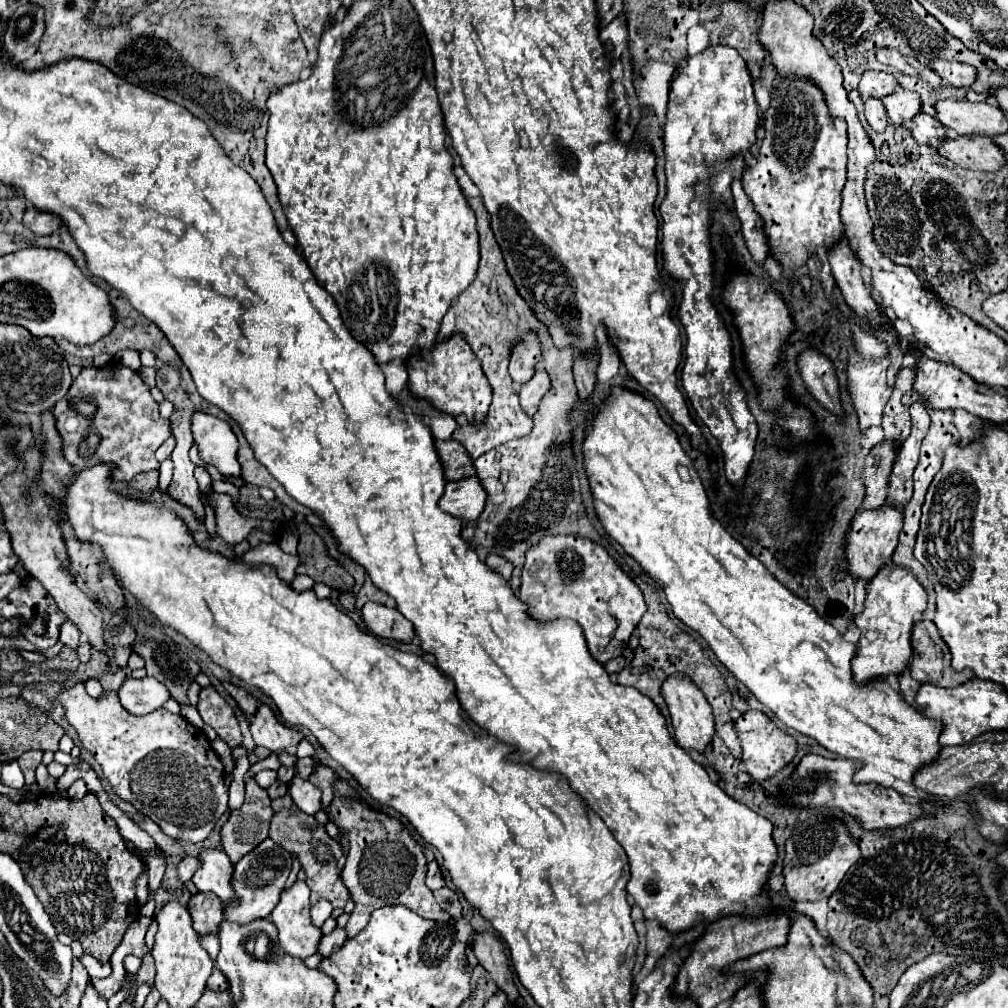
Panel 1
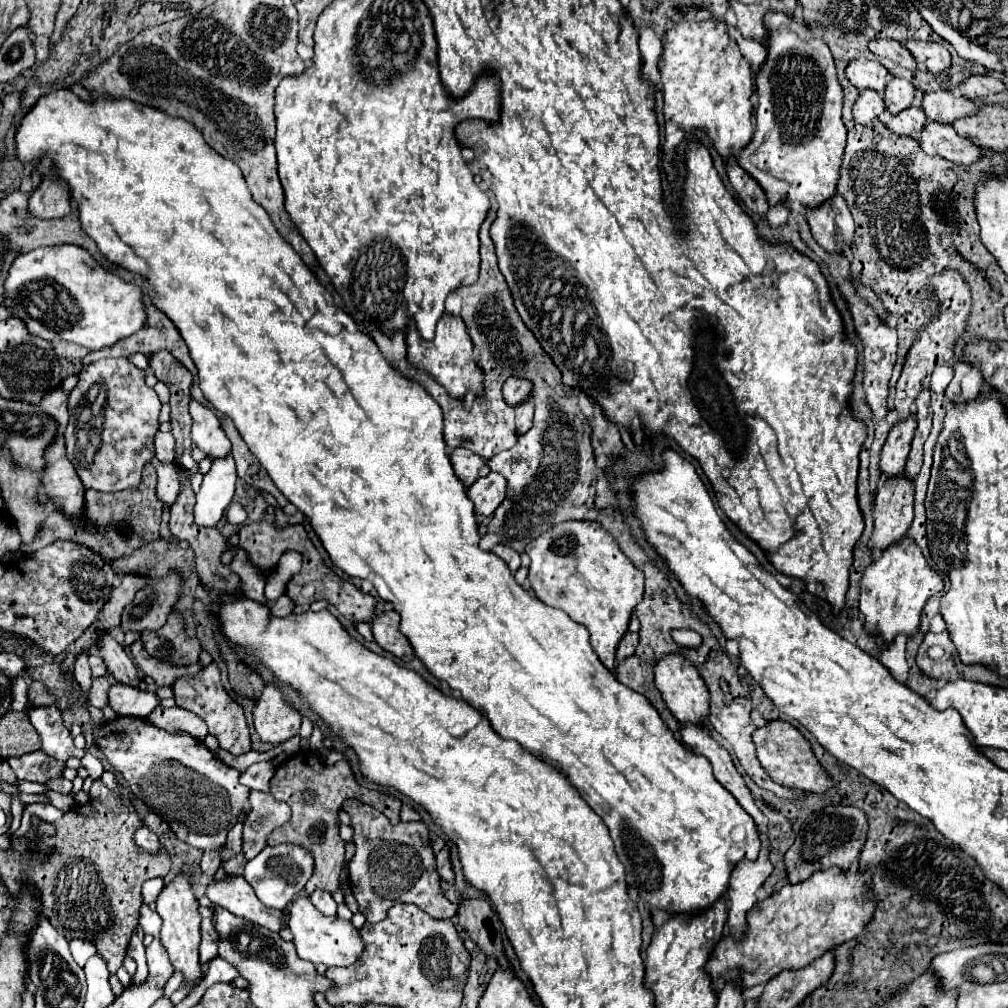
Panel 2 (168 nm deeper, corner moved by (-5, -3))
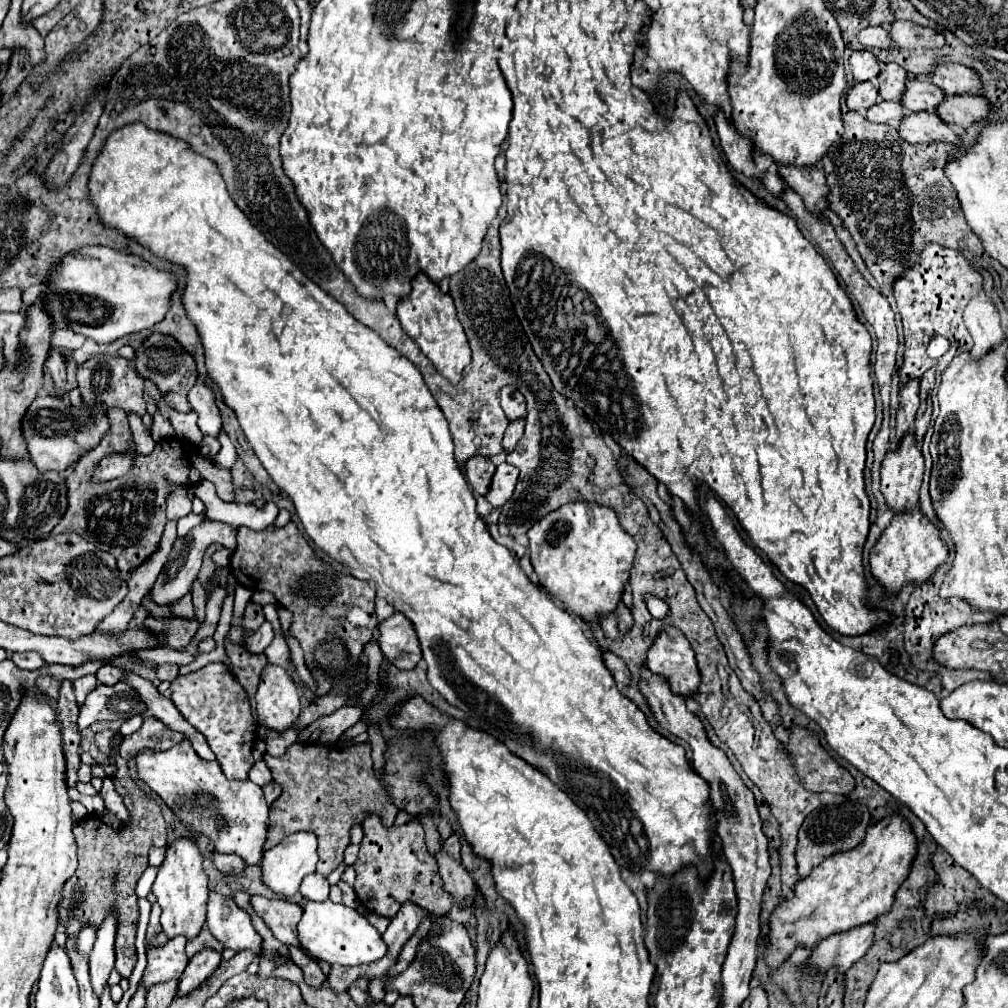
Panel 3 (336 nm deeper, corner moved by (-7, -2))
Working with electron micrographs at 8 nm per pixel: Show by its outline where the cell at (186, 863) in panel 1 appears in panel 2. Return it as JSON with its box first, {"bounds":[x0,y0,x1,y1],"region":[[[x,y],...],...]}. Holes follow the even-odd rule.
{"bounds":[199,851,221,877],"region":[[[211,851],[211,853],[203,853],[203,859],[201,859],[199,869],[201,869],[205,875],[213,877],[213,875],[217,873],[219,865],[221,865],[221,857],[219,857],[219,853],[217,853],[217,851]]]}

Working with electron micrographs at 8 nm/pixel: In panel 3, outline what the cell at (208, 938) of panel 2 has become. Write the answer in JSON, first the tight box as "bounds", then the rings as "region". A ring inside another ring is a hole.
{"bounds":[175,950,221,998],"region":[[[201,950],[199,954],[195,954],[189,960],[189,964],[187,964],[185,972],[181,974],[181,978],[177,980],[179,994],[175,998],[187,996],[191,990],[201,986],[201,982],[209,978],[209,974],[219,966],[219,962],[221,962],[221,954],[217,954],[215,950]]]}

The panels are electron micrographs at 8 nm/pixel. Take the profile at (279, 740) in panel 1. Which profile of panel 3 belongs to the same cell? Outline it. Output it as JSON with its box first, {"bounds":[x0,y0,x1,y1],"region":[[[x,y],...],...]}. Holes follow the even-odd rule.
{"bounds":[255,664,301,732],"region":[[[267,664],[263,668],[255,700],[259,724],[277,732],[293,726],[301,712],[297,686],[285,668],[277,664]]]}

